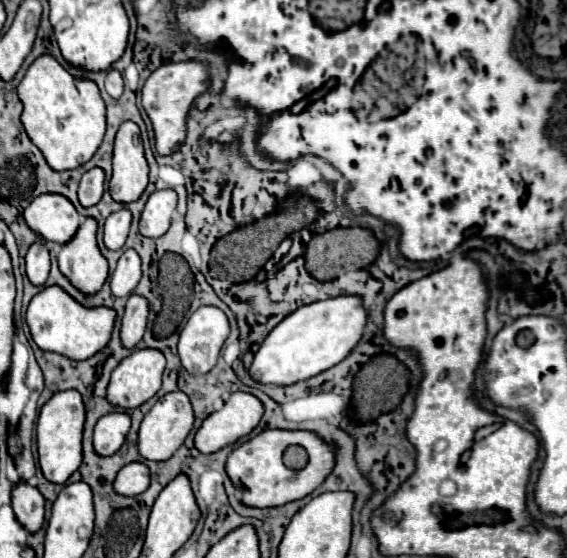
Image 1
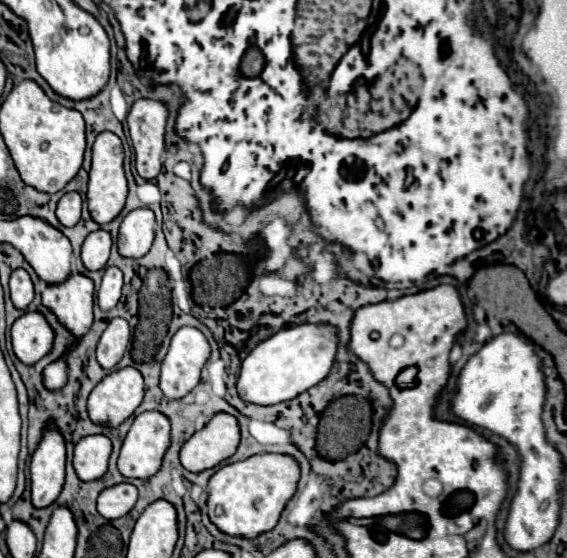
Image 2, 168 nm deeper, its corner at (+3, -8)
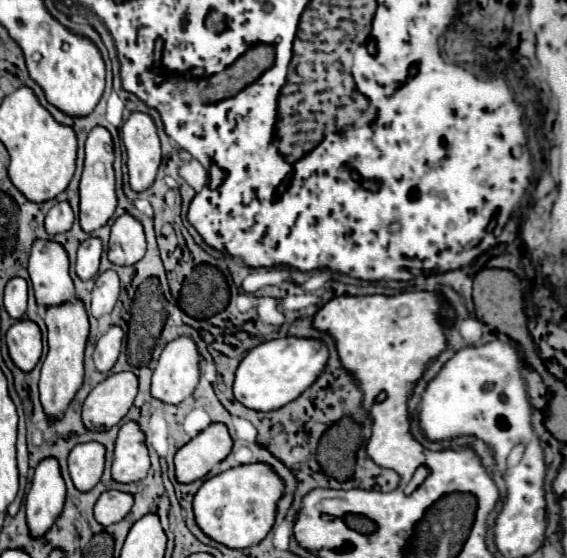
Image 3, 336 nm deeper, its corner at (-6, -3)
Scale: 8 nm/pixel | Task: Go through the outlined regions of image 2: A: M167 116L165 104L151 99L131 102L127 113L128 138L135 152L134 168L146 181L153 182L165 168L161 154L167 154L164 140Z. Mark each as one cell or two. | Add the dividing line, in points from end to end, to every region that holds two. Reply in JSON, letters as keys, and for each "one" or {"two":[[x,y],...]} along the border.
{"A":"one"}

